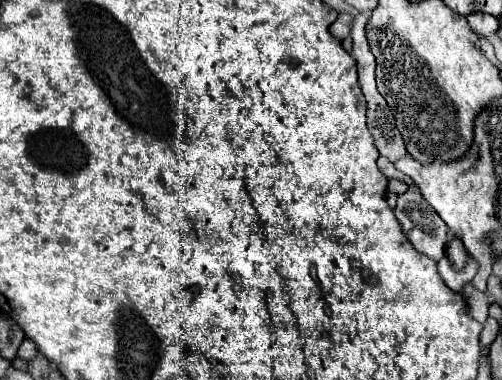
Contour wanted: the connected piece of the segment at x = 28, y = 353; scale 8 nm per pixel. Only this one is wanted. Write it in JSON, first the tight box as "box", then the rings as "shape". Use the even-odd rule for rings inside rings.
{"box":[17,339,37,363],"shape":[[[23,339],[21,347],[19,347],[19,351],[17,351],[17,357],[29,363],[29,361],[35,359],[35,355],[37,355],[37,347],[35,347],[35,343],[29,341],[29,339]]]}

